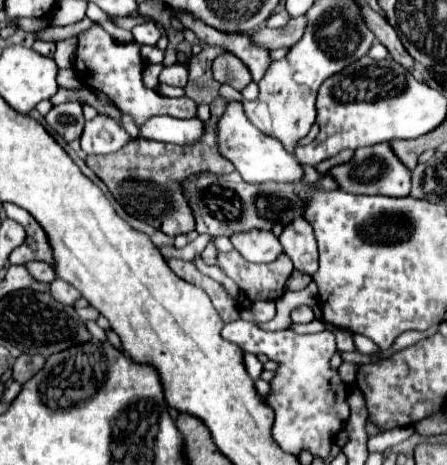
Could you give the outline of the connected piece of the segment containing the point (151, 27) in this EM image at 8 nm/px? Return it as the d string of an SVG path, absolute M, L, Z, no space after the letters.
M147 21L147 23L141 23L141 25L135 25L131 29L133 37L137 43L143 43L143 45L155 45L157 39L161 37L161 31L159 27L153 23L153 21Z

